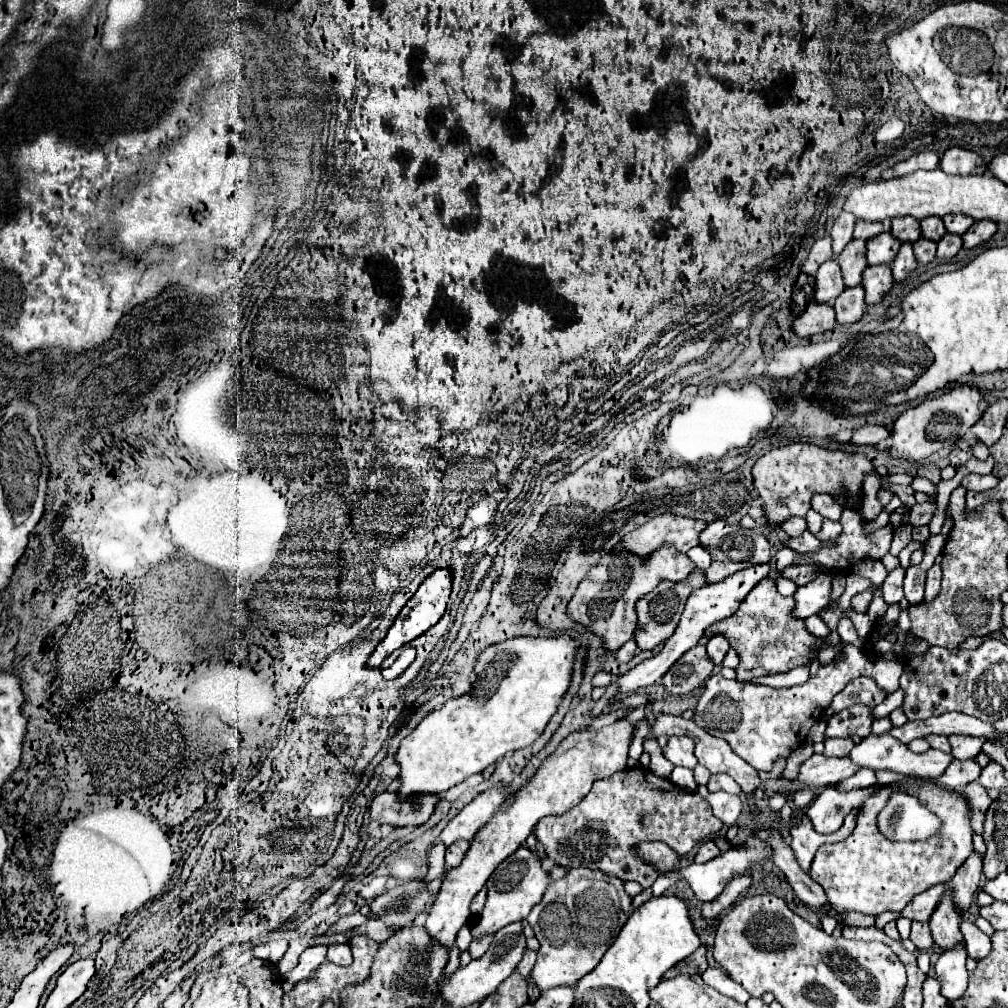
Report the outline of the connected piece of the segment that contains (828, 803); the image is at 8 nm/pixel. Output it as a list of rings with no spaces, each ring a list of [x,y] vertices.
[[[876,785],[853,790],[853,792],[837,792],[835,788],[825,788],[809,806],[807,816],[811,818],[817,832],[831,834],[841,828],[845,816],[853,808],[861,808],[869,796],[873,796],[878,791],[879,787]]]

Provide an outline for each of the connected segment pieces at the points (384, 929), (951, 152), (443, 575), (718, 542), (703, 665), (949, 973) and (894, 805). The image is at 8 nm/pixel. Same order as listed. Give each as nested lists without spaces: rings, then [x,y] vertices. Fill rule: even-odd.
[[[371,918],[367,924],[359,926],[359,934],[367,934],[369,938],[373,938],[377,942],[383,942],[383,940],[387,940],[387,938],[391,938],[395,934],[395,928],[383,924],[381,920]]]
[[[955,146],[945,150],[939,168],[947,174],[983,174],[987,170],[987,164],[979,154]]]
[[[435,570],[433,574],[429,574],[425,578],[425,582],[419,586],[419,590],[409,598],[409,602],[403,606],[403,610],[399,612],[399,616],[395,618],[395,624],[387,630],[387,636],[379,642],[379,646],[375,648],[375,652],[369,656],[367,666],[369,668],[381,668],[383,660],[397,648],[409,644],[411,640],[415,640],[417,636],[421,636],[425,630],[429,630],[445,612],[447,600],[451,594],[451,574],[449,570]],[[407,624],[407,626],[405,626]]]
[[[713,520],[709,522],[701,532],[699,532],[699,544],[709,552],[711,556],[711,565],[704,571],[707,583],[721,582],[725,576],[739,572],[743,568],[749,566],[757,566],[757,564],[767,564],[769,562],[769,540],[763,536],[761,526],[755,528],[741,528],[741,526],[731,526],[725,520]]]
[[[697,644],[687,650],[661,678],[663,688],[673,696],[685,696],[703,686],[703,682],[711,676],[715,664],[709,660],[705,646]]]
[[[957,942],[953,948],[941,952],[937,964],[935,964],[935,974],[941,980],[941,992],[945,992],[947,1000],[959,1000],[961,994],[967,990],[967,952],[965,944]]]
[[[893,792],[889,796],[889,802],[877,816],[879,832],[891,842],[929,840],[941,830],[941,824],[943,822],[935,812],[931,812],[919,798],[905,792]],[[897,810],[901,810],[901,816],[899,822],[893,826],[889,818]]]

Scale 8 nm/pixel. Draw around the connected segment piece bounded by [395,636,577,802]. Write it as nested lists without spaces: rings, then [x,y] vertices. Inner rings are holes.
[[[559,636],[559,638],[517,638],[517,640],[507,640],[507,642],[489,646],[489,648],[479,656],[477,668],[481,666],[481,668],[485,668],[485,670],[483,670],[483,672],[477,676],[477,680],[473,682],[473,690],[467,692],[467,694],[463,694],[463,696],[459,696],[459,698],[455,698],[455,700],[445,702],[443,708],[429,712],[429,714],[417,724],[417,728],[415,728],[407,738],[401,740],[401,746],[399,746],[397,754],[395,754],[395,762],[399,764],[399,782],[401,782],[401,786],[397,788],[399,800],[405,802],[405,800],[407,800],[409,796],[413,796],[413,794],[443,794],[443,792],[449,790],[451,786],[455,786],[455,784],[463,782],[465,778],[469,778],[469,776],[473,776],[473,774],[479,774],[479,772],[483,772],[487,766],[495,764],[495,760],[497,760],[499,756],[503,756],[505,752],[509,752],[509,750],[519,750],[519,748],[525,748],[525,746],[533,744],[535,738],[545,730],[545,724],[549,722],[549,718],[551,718],[553,712],[557,710],[557,704],[561,702],[561,696],[563,696],[563,694],[567,692],[567,688],[569,688],[575,648],[577,648],[577,642],[575,642],[573,638],[569,638],[569,636]]]

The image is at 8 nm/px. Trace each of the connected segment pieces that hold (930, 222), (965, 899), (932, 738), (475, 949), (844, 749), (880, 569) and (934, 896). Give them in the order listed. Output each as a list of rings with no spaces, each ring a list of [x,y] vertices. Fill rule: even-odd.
[[[931,216],[931,218],[925,218],[919,222],[921,224],[921,236],[923,238],[929,238],[933,242],[939,242],[945,234],[945,226],[943,226],[943,220],[937,218],[937,216]]]
[[[971,852],[971,856],[961,864],[959,872],[951,878],[949,886],[953,890],[953,898],[955,904],[961,912],[965,912],[971,902],[973,896],[979,888],[979,878],[981,878],[981,862],[983,862],[983,854],[979,852]]]
[[[929,734],[929,736],[925,736],[925,740],[931,744],[931,748],[937,748],[941,752],[951,752],[947,738],[941,736],[941,734]]]
[[[487,934],[487,936],[481,936],[481,938],[477,938],[477,940],[473,938],[473,940],[471,940],[471,946],[469,946],[471,958],[479,958],[479,956],[483,956],[483,954],[487,952],[487,948],[489,948],[491,940],[493,940],[493,936],[491,936],[491,934]]]
[[[833,738],[833,740],[825,740],[825,750],[823,756],[847,756],[849,748],[853,748],[853,740],[851,738]]]
[[[863,560],[863,562],[857,562],[851,572],[861,576],[861,578],[871,580],[875,586],[882,585],[886,578],[886,568],[881,560]]]
[[[937,884],[937,886],[931,886],[927,888],[925,892],[917,894],[903,910],[901,910],[901,916],[903,918],[909,918],[909,920],[917,920],[917,922],[927,922],[933,908],[937,906],[937,900],[941,898],[941,892],[945,890],[943,884]]]

